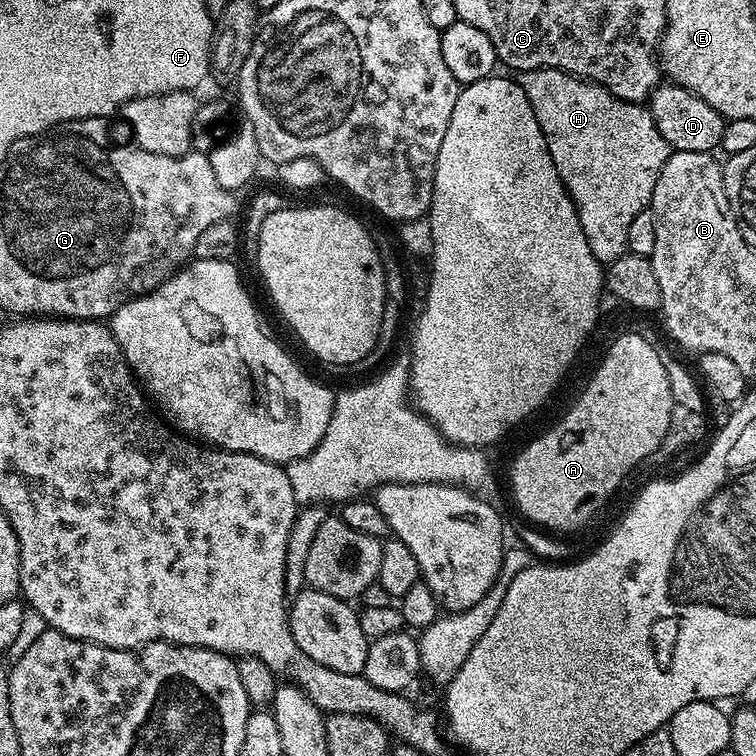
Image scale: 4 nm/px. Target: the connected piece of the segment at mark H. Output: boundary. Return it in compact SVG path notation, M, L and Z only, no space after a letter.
M539 68L519 73L518 83L526 98L530 98L534 118L538 118L538 126L542 126L542 134L546 138L550 158L554 158L554 166L574 202L578 222L582 222L582 230L594 258L604 266L614 263L628 251L630 222L634 222L634 217L651 205L654 182L658 182L658 174L662 174L662 166L670 155L666 138L658 134L658 126L654 126L654 118L647 107L627 104L593 80L581 80L579 76L562 70Z

